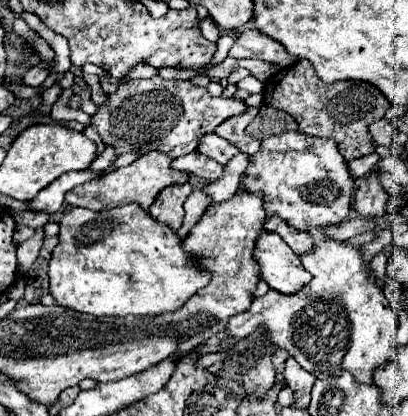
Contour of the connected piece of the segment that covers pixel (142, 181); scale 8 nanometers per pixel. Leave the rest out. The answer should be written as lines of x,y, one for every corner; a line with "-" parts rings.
148,153
148,155
142,155
138,161
134,161
128,167
114,169
100,179
94,179
90,183
84,183
84,185
68,191
66,203
72,205
72,207
84,207
84,209
90,209
90,211
104,211
104,209
114,209
114,207
128,205
128,203
138,203
144,211
148,211
148,207
154,203
158,193
164,187
174,185
174,183
178,183
178,185
186,183
186,175
170,169
168,155

